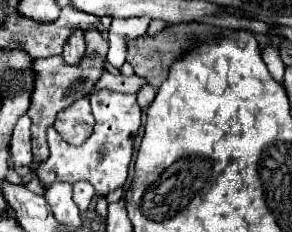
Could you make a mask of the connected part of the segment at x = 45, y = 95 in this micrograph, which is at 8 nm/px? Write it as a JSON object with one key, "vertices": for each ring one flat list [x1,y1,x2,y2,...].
{"vertices":[[89,30,89,34,85,34,85,44,87,44,87,50,85,50,79,64,67,64,63,60,63,56,37,58,33,62,33,70,35,70,37,78,35,78,35,90,31,96,31,108,27,114,33,120,33,130,31,130,33,132,33,154,35,154,37,162,41,162,49,156,49,148,47,148,47,140,45,140,45,128,55,122,57,112,71,106,79,98,87,98,93,92,101,74,105,72,105,60,107,60,109,44,103,38,103,34,99,30]]}

